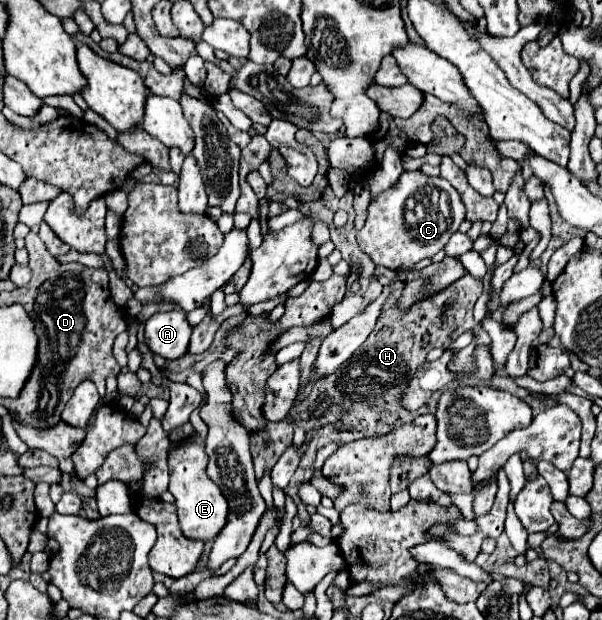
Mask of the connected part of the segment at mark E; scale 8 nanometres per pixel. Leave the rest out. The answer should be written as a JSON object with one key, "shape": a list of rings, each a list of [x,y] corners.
{"shape":[[[192,439],[178,441],[168,451],[168,467],[170,467],[170,487],[168,491],[176,497],[178,507],[178,521],[182,527],[182,533],[192,539],[214,539],[218,531],[226,523],[228,515],[228,503],[218,489],[206,475],[206,463],[208,455],[204,451],[204,445],[194,443]]]}

